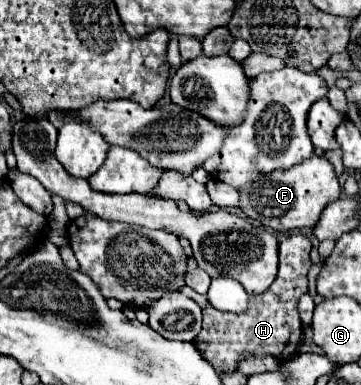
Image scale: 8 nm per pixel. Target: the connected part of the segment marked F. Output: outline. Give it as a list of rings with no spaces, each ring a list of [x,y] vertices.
[[[312,155],[304,163],[298,163],[296,167],[260,175],[256,183],[252,183],[252,187],[244,187],[244,191],[238,193],[240,193],[240,211],[246,217],[274,231],[290,231],[300,227],[314,227],[320,219],[322,209],[340,197],[342,187],[338,183],[332,163],[326,157]]]

